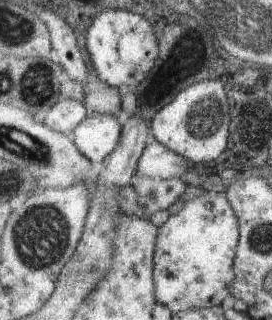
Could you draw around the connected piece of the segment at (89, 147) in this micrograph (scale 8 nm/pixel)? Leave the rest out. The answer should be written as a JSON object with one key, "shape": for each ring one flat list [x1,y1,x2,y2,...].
{"shape":[[91,113,71,132,78,152,97,167,104,158,108,158,116,150,122,129,123,126,118,124,116,116]]}

